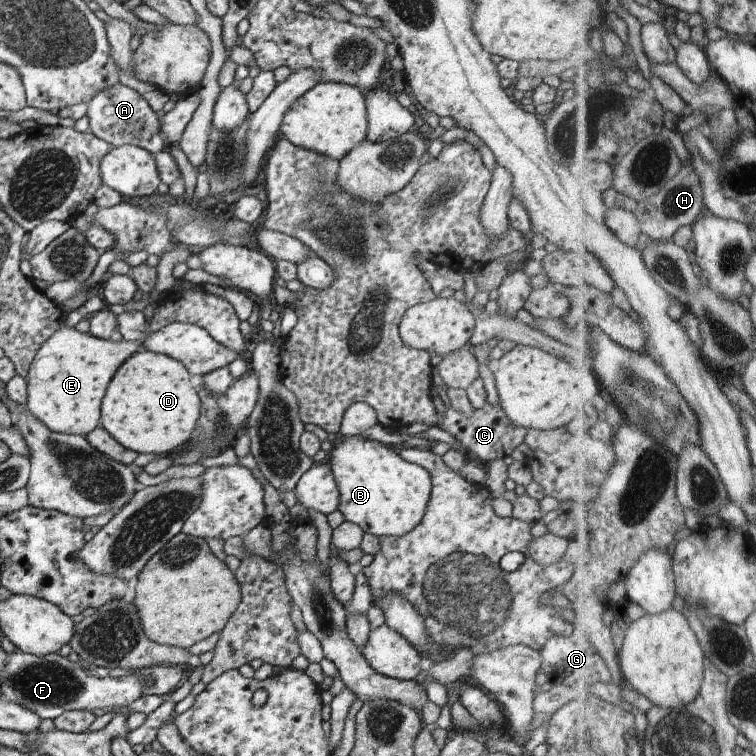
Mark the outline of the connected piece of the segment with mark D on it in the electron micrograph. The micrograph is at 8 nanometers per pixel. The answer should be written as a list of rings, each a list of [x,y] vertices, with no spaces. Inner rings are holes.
[[[148,350],[136,351],[114,374],[101,402],[104,430],[137,454],[173,452],[190,440],[200,416],[196,379],[179,360]]]

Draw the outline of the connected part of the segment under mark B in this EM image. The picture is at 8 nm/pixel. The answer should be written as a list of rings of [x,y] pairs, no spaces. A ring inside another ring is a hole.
[[[340,436],[333,442],[334,448],[328,453],[326,462],[332,468],[334,482],[340,492],[340,511],[346,521],[358,524],[364,533],[380,536],[404,536],[420,524],[430,500],[432,488],[430,474],[425,468],[404,460],[394,447],[363,436]]]

